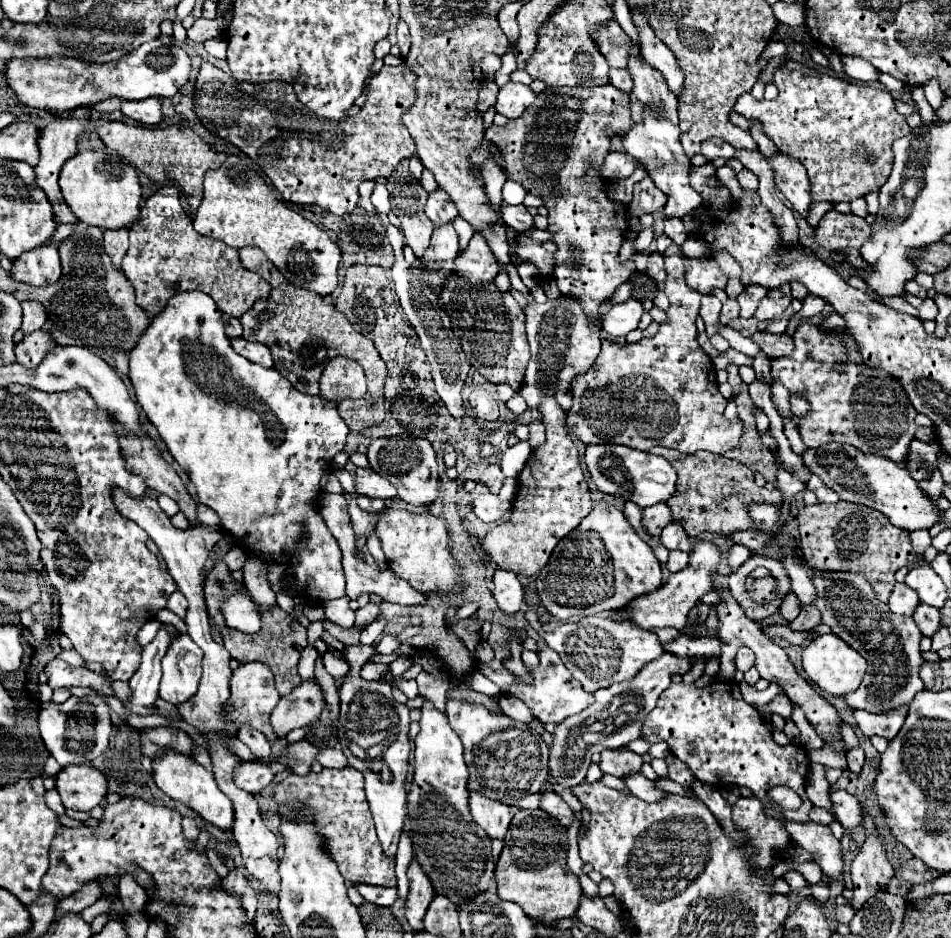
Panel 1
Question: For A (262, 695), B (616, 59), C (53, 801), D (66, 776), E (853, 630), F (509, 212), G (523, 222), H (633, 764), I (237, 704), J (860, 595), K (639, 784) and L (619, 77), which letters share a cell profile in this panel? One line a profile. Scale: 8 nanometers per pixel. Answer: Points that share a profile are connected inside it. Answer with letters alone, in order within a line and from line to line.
A I
B
C
D
E J
F G
H
K
L

